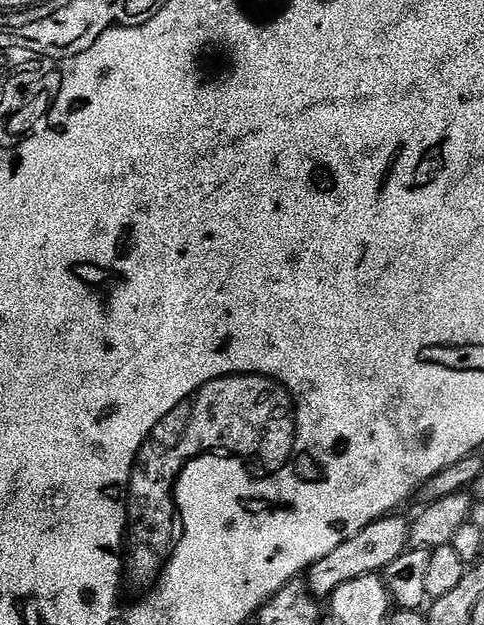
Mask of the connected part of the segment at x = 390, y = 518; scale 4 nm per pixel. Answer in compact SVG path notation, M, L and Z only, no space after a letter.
M387 515L378 521L373 521L360 535L352 535L336 551L328 551L324 559L320 559L308 570L308 586L319 599L333 598L336 587L344 587L344 583L352 583L352 579L360 579L364 575L381 574L388 563L400 559L400 555L410 545L410 521L399 515Z

